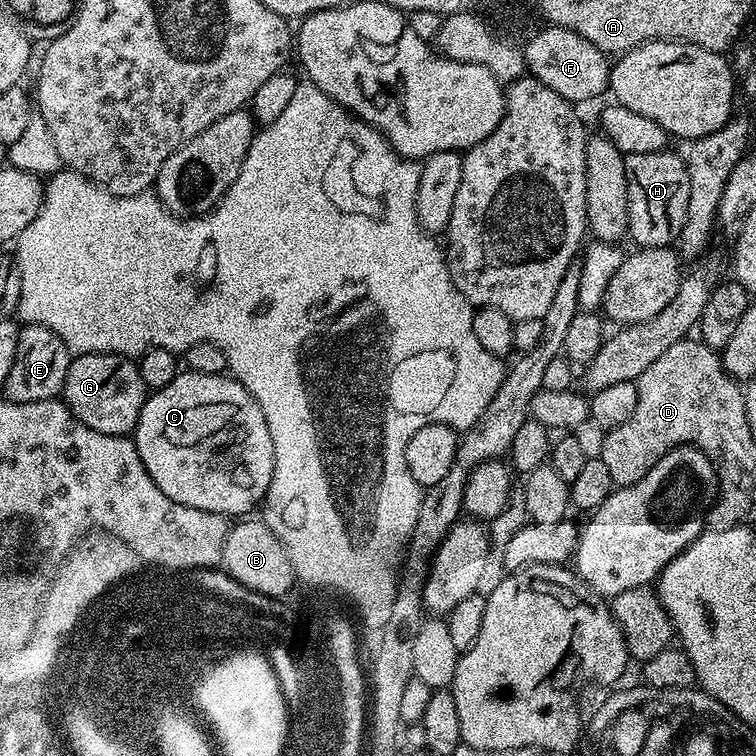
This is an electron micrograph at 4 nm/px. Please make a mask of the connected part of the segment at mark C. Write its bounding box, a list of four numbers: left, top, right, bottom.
[134,370,274,518]

